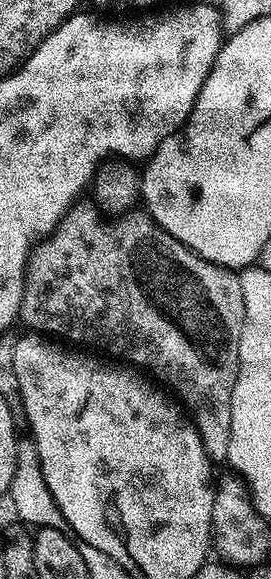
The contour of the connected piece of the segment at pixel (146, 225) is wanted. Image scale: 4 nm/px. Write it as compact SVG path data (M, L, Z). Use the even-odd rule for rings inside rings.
M81 199L73 204L61 216L52 233L46 238L38 240L29 251L29 258L25 262L20 320L22 322L25 320L32 332L52 335L54 338L64 339L66 342L78 341L81 345L90 345L93 348L90 350L100 351L102 354L110 353L110 355L105 355L113 359L124 359L130 366L152 375L162 386L170 385L185 400L184 408L191 414L191 420L203 439L203 447L207 451L207 455L214 462L224 462L227 458L231 433L231 395L235 391L235 383L239 375L239 339L245 332L245 300L240 276L234 270L225 269L221 265L203 259L195 251L191 251L183 243L179 243L179 239L175 239L170 233L163 231L163 227L159 227L159 223L155 223L155 219L149 216L148 212L137 212L122 213L110 219L92 200Z

